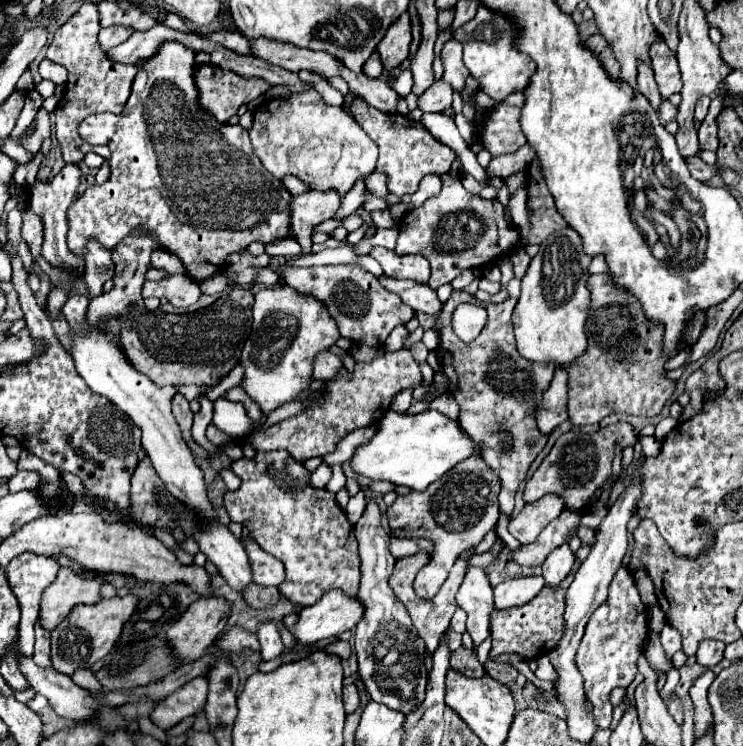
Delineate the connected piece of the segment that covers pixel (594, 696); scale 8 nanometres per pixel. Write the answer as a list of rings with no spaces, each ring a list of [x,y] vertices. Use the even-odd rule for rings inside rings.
[[[621,567],[609,585],[607,601],[591,615],[581,647],[577,651],[577,667],[585,681],[585,695],[593,703],[593,715],[599,729],[609,729],[613,705],[609,693],[615,687],[629,687],[637,673],[637,659],[645,649],[649,635],[647,608],[641,603],[633,575]]]

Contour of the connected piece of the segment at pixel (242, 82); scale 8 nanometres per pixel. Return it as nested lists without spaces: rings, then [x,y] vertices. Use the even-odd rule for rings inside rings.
[[[197,65],[195,67],[195,83],[199,87],[199,105],[203,107],[203,111],[207,111],[209,115],[215,115],[215,119],[219,123],[225,123],[229,117],[237,115],[237,109],[245,103],[249,103],[251,99],[263,95],[269,91],[269,83],[263,79],[243,79],[233,71],[223,71],[215,65]]]

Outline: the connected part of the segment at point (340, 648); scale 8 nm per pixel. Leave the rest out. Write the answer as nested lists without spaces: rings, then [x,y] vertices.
[[[338,640],[328,645],[324,651],[328,654],[336,654],[343,659],[347,659],[352,653],[352,648],[347,641]]]

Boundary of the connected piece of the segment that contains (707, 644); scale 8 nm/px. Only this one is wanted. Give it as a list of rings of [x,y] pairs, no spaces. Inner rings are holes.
[[[703,639],[703,643],[699,643],[697,655],[695,655],[697,663],[703,667],[709,667],[709,669],[715,667],[723,659],[723,649],[725,649],[723,643],[713,641],[713,639]]]

